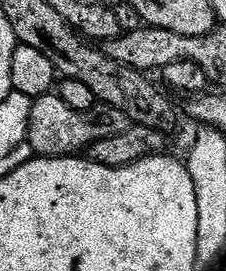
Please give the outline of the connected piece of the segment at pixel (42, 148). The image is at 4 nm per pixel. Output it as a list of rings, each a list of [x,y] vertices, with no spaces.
[[[49,94],[39,96],[32,102],[26,143],[33,147],[35,155],[40,158],[72,158],[83,153],[94,142],[122,134],[128,127],[130,122],[122,110],[100,106],[90,112],[79,112],[70,110],[70,106],[66,106],[58,94]]]

